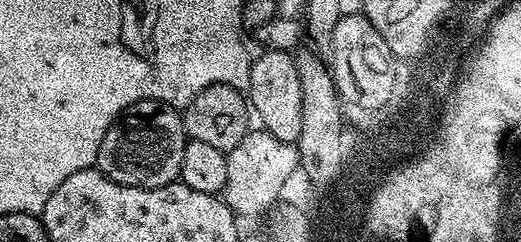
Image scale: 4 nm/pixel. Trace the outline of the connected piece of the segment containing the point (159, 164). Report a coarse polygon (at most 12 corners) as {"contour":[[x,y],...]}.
{"contour":[[145,99],[104,133],[96,167],[125,187],[179,182],[183,112]]}

